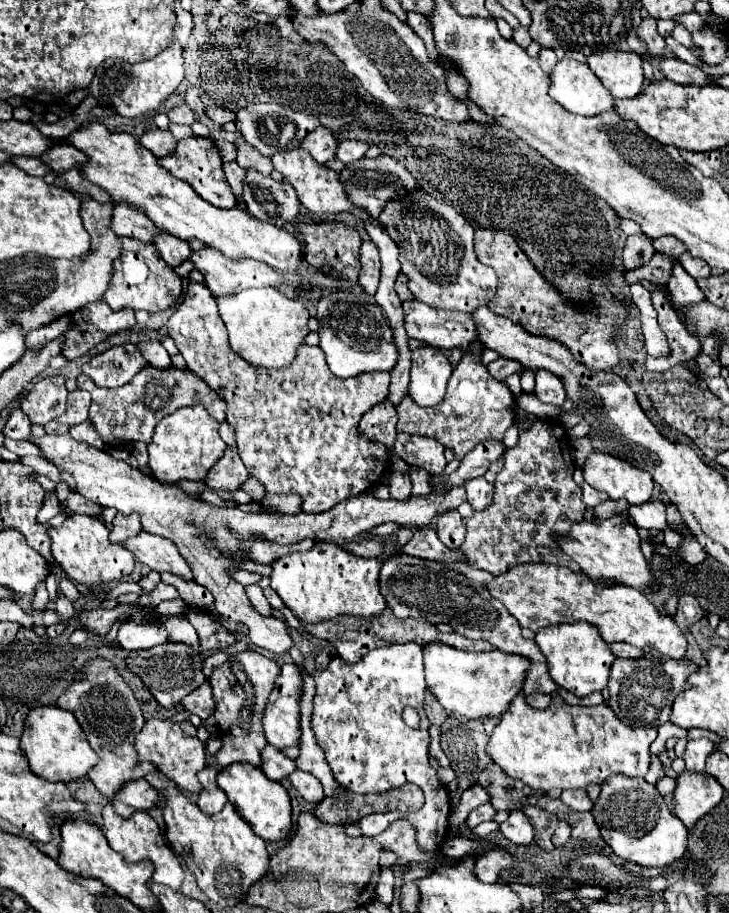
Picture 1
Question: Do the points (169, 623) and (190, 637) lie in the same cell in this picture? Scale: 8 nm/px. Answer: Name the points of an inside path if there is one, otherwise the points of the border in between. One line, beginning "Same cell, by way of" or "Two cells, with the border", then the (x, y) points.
Same cell, by way of (180, 628)

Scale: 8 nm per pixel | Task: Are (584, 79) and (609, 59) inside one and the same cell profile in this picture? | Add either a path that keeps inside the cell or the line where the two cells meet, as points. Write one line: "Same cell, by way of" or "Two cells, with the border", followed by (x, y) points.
Two cells, with the border (587, 63), (590, 70), (596, 74), (600, 82), (605, 86), (605, 89), (608, 89), (608, 92), (615, 99)

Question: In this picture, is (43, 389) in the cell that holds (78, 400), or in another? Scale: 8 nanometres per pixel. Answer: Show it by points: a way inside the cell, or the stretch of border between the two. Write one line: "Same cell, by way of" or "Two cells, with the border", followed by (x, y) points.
Two cells, with the border (43, 425), (50, 422), (50, 420), (54, 420), (54, 418), (59, 418), (66, 411), (66, 404), (68, 402), (69, 392)

